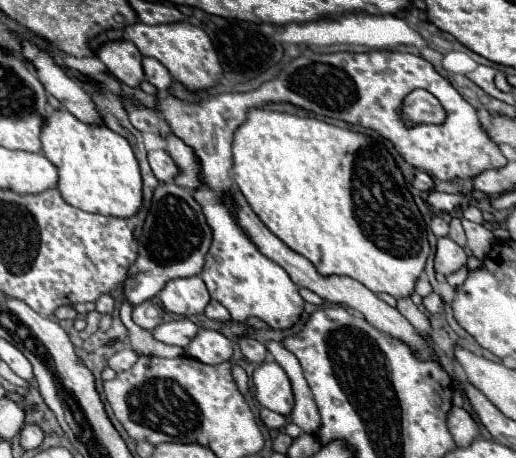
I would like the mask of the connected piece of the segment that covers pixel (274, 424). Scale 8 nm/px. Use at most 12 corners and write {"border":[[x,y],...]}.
{"border":[[261,408],[261,420],[269,430],[279,430],[285,416]]}

